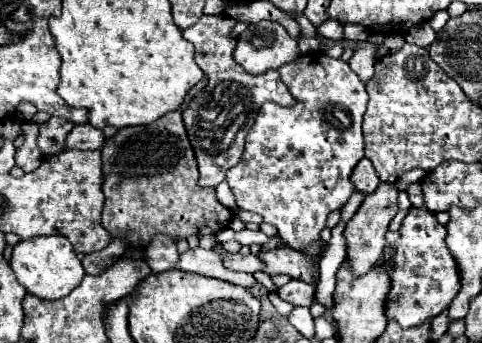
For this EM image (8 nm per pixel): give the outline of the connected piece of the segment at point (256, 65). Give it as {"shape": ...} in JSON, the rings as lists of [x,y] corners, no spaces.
{"shape":[[[274,21],[250,25],[238,37],[238,45],[234,49],[234,61],[238,61],[252,75],[278,69],[280,65],[294,61],[298,55],[300,51],[296,41],[280,23]]]}

